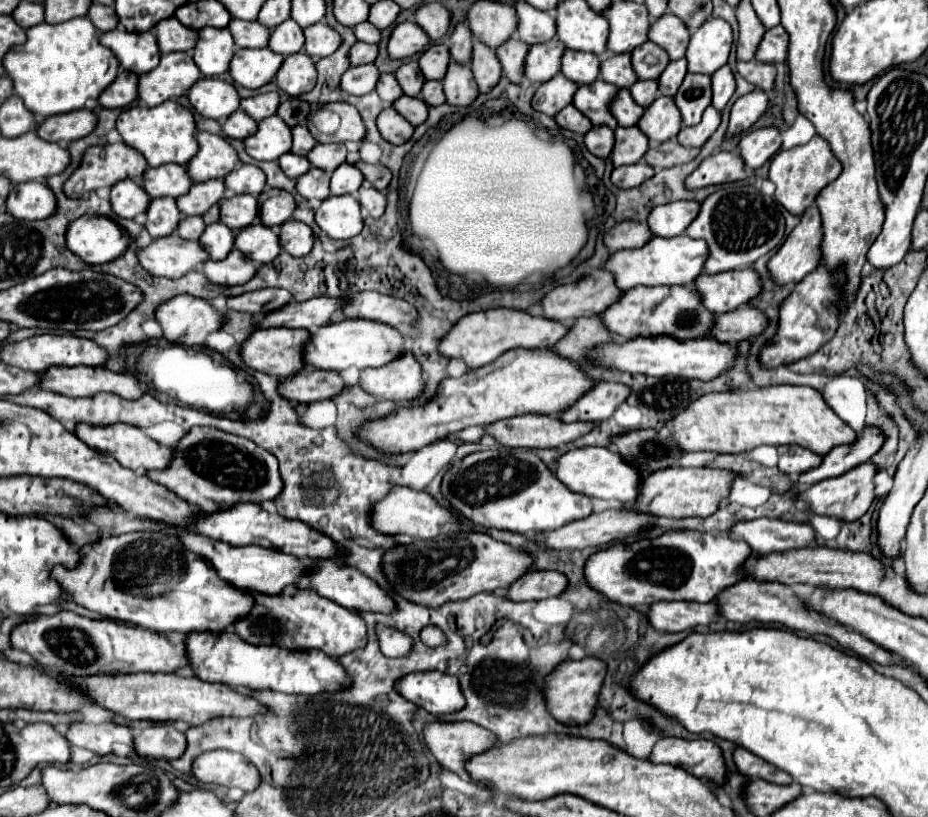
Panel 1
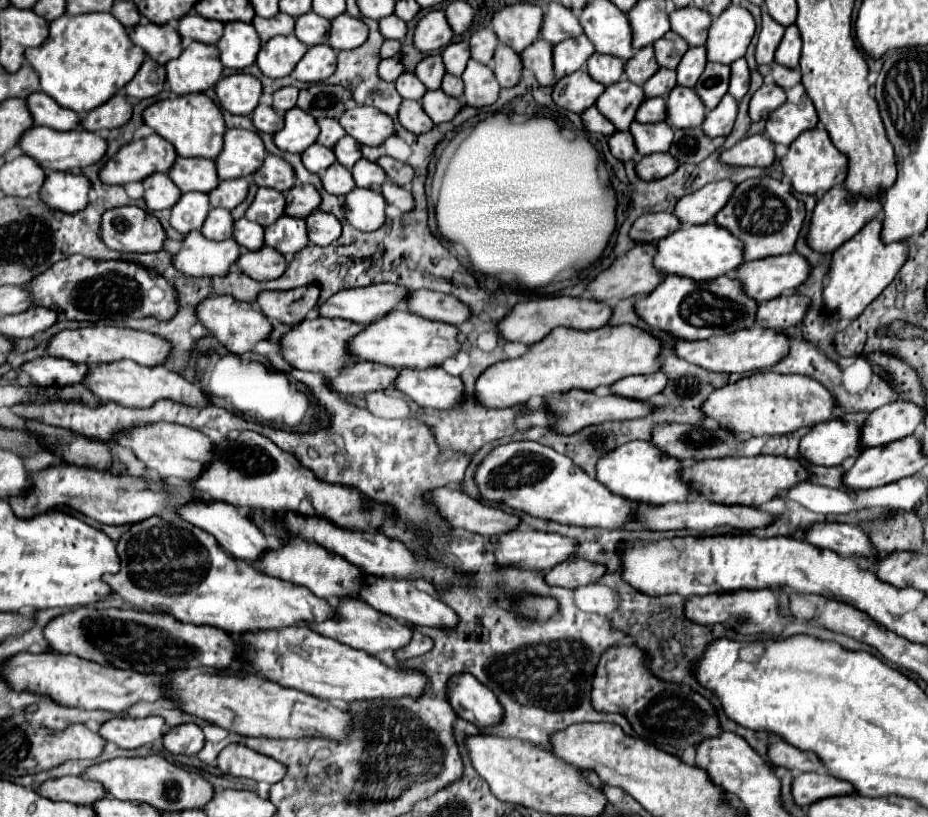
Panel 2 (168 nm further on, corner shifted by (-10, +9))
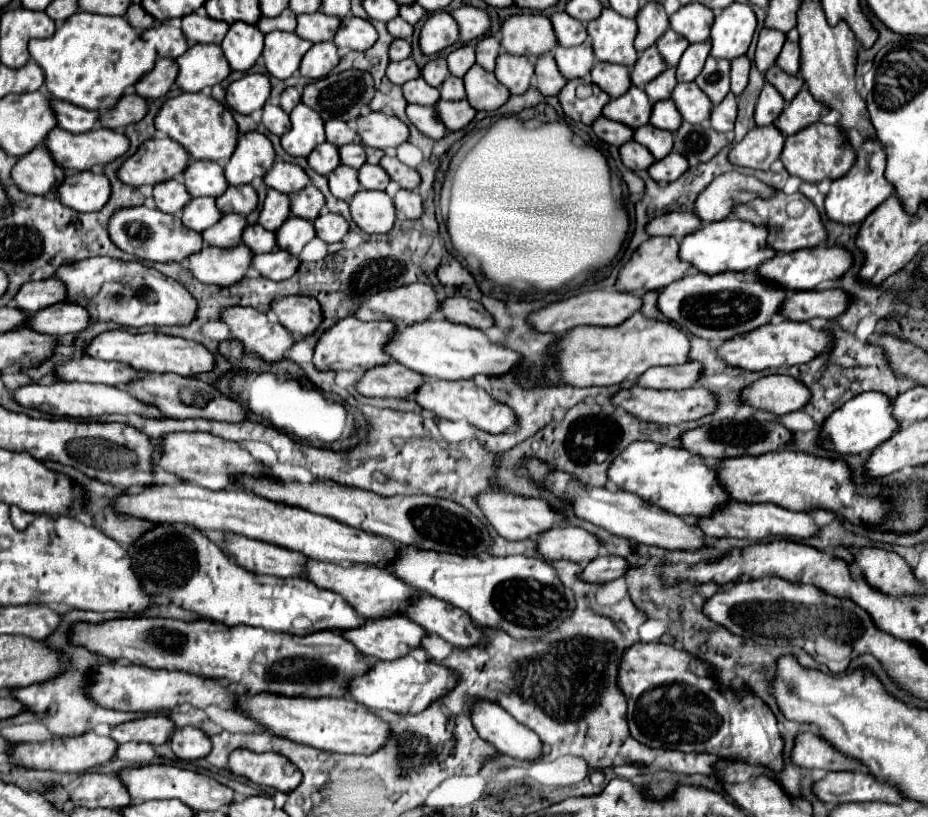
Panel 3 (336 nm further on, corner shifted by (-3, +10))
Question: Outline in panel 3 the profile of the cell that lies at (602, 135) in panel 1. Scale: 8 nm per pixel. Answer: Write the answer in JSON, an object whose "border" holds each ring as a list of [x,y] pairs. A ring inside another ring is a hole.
{"border":[[[628,140],[626,144],[622,144],[620,148],[620,158],[622,158],[622,164],[626,166],[626,168],[630,168],[630,170],[646,170],[652,162],[654,162],[654,158],[650,156],[650,152],[642,146],[642,144],[638,144],[638,142],[634,142],[634,140]]]}

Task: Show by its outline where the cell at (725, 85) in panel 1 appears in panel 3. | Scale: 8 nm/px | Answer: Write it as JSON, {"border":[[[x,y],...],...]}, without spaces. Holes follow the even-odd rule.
{"border":[[[746,56],[734,58],[730,68],[730,90],[734,96],[740,96],[742,90],[748,84],[748,72],[750,72],[750,60]]]}

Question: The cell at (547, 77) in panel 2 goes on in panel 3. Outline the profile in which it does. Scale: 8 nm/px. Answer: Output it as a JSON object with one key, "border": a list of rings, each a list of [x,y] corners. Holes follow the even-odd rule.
{"border":[[[546,52],[542,56],[538,56],[536,64],[534,64],[534,74],[538,78],[538,90],[546,96],[556,96],[562,86],[566,84],[566,78],[558,72],[556,64],[554,64],[554,56],[552,52]]]}

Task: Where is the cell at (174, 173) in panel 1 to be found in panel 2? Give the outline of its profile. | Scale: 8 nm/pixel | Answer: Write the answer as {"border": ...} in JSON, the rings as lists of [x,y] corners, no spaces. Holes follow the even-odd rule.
{"border":[[[179,157],[173,169],[169,171],[169,177],[175,181],[175,185],[183,191],[201,191],[211,193],[219,185],[217,167],[213,159],[185,159]]]}

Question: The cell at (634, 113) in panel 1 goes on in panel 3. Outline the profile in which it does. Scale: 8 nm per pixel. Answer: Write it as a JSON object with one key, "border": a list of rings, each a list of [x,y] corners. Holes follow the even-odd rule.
{"border":[[[660,100],[654,104],[652,114],[650,114],[650,124],[662,130],[674,130],[678,128],[678,124],[682,122],[682,118],[678,116],[674,104],[670,104],[670,100]]]}

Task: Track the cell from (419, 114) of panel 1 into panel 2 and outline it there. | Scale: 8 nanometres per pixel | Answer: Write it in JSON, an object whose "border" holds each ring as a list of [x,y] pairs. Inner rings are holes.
{"border":[[[437,89],[437,91],[427,91],[421,103],[423,103],[425,113],[433,119],[435,125],[453,121],[453,117],[455,117],[455,115],[463,109],[463,105],[465,105],[465,101],[461,101],[461,99],[457,99],[457,97],[449,97],[449,95],[445,95],[441,89]]]}

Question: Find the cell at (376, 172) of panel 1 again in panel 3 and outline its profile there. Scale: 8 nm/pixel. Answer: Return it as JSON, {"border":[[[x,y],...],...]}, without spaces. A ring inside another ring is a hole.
{"border":[[[386,154],[386,156],[380,160],[380,166],[388,172],[388,176],[390,176],[400,188],[406,188],[406,190],[418,188],[418,184],[420,184],[418,172],[416,172],[414,168],[408,168],[406,164],[402,164],[396,156]]]}

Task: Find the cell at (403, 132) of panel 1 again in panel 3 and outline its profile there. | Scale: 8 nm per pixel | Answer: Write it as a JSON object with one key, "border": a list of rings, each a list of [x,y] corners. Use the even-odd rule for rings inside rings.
{"border":[[[408,104],[406,106],[406,114],[408,114],[408,120],[428,138],[442,138],[446,134],[446,128],[444,124],[438,120],[436,112],[432,106],[420,106],[420,104]]]}

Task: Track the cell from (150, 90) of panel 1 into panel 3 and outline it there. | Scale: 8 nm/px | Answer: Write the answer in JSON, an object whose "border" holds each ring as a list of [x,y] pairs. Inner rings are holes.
{"border":[[[194,44],[176,58],[176,86],[182,92],[200,92],[206,86],[222,82],[230,74],[230,66],[218,44]]]}

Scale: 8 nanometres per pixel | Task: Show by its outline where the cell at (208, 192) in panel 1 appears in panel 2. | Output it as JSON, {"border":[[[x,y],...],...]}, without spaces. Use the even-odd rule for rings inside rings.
{"border":[[[229,179],[221,181],[217,189],[209,193],[211,207],[223,207],[223,209],[235,209],[239,203],[245,201],[249,193],[249,183],[245,179]]]}

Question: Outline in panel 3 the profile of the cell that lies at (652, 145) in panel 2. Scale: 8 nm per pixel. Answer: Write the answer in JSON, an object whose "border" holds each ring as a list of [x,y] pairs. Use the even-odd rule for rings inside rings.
{"border":[[[646,124],[634,130],[634,140],[642,144],[644,148],[648,148],[656,160],[662,160],[672,150],[674,136],[670,130],[660,130],[660,128]]]}

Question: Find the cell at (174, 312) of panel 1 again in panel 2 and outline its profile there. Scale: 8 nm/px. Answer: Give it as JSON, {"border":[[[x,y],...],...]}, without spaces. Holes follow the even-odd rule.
{"border":[[[229,295],[205,299],[197,307],[197,315],[199,315],[199,321],[211,331],[211,335],[217,337],[235,355],[243,355],[243,353],[253,351],[255,345],[259,341],[265,341],[273,331],[271,321],[259,309],[253,309],[251,303],[237,301],[235,297],[229,297]]]}

